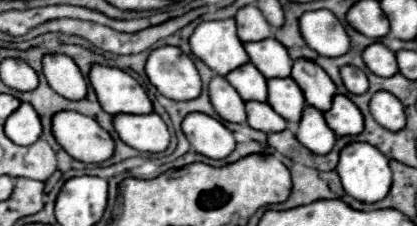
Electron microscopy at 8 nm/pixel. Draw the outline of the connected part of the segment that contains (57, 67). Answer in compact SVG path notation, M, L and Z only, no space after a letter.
M49 54L43 58L43 74L49 86L67 100L83 100L87 96L87 82L77 64L65 54Z

